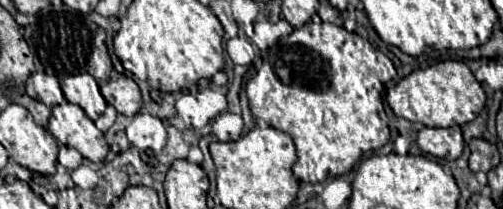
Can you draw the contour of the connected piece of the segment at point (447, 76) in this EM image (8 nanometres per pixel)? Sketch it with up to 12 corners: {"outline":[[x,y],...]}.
{"outline":[[465,63],[401,79],[386,101],[427,127],[469,123],[485,91]]}

